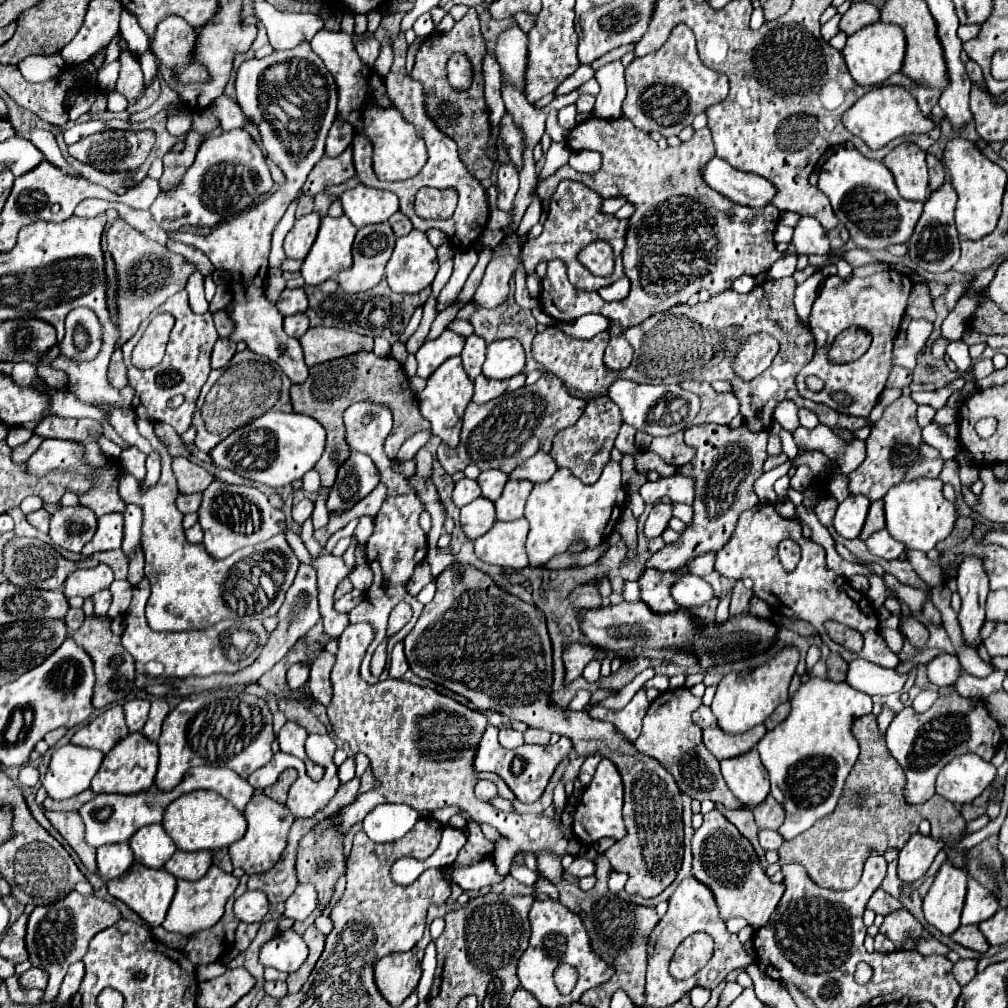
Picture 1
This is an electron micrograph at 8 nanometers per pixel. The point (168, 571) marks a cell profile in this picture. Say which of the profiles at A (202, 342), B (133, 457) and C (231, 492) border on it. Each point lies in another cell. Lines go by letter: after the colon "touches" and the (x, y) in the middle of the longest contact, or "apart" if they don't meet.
A: touches (146, 416)
B: touches (131, 475)
C: touches (216, 557)

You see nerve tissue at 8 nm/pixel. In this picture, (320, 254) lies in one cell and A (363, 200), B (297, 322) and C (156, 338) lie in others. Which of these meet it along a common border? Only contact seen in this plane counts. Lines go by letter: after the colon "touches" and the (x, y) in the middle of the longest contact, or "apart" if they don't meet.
A: touches (350, 221)
B: apart
C: apart

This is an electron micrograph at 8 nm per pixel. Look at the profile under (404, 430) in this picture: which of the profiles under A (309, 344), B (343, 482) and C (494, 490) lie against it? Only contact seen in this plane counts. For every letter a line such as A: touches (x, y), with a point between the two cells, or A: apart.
A: touches (341, 357)
B: touches (338, 467)
C: apart

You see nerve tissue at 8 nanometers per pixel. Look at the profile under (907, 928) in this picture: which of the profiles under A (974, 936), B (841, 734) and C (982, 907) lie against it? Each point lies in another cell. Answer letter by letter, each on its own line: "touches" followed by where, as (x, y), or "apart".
A: apart
B: apart
C: apart

